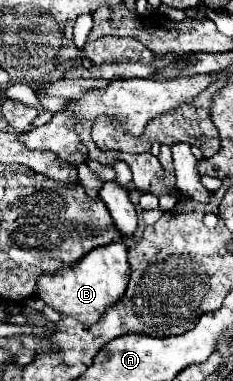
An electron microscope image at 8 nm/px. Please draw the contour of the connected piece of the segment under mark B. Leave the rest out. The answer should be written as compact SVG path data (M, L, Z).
M107 243L99 249L93 249L91 253L87 253L87 257L83 257L83 261L77 261L75 265L63 265L63 269L59 269L59 273L45 273L43 277L39 277L37 281L37 297L45 301L45 305L53 307L55 311L59 311L65 317L75 317L81 323L93 325L99 321L101 313L113 305L127 289L129 283L129 263L127 263L127 247L123 243Z

